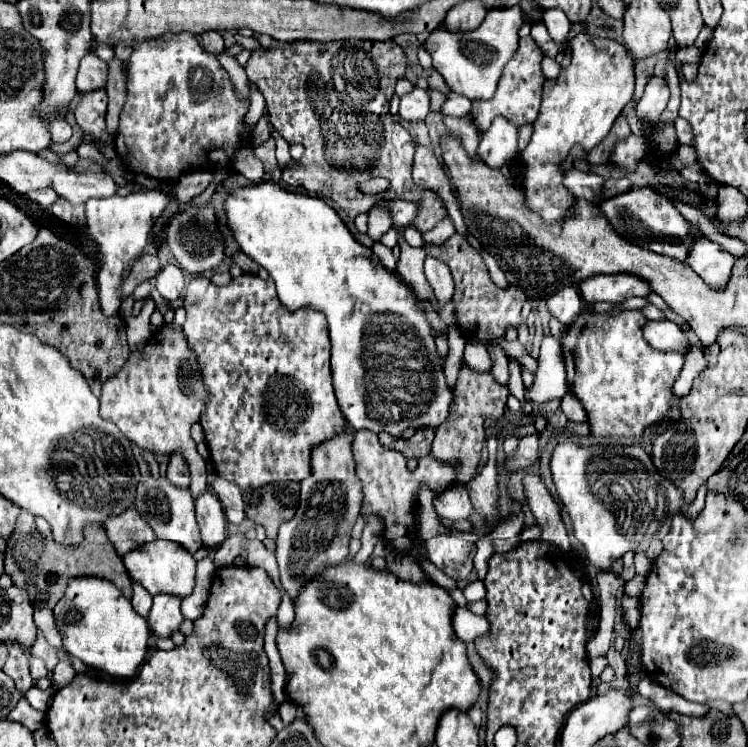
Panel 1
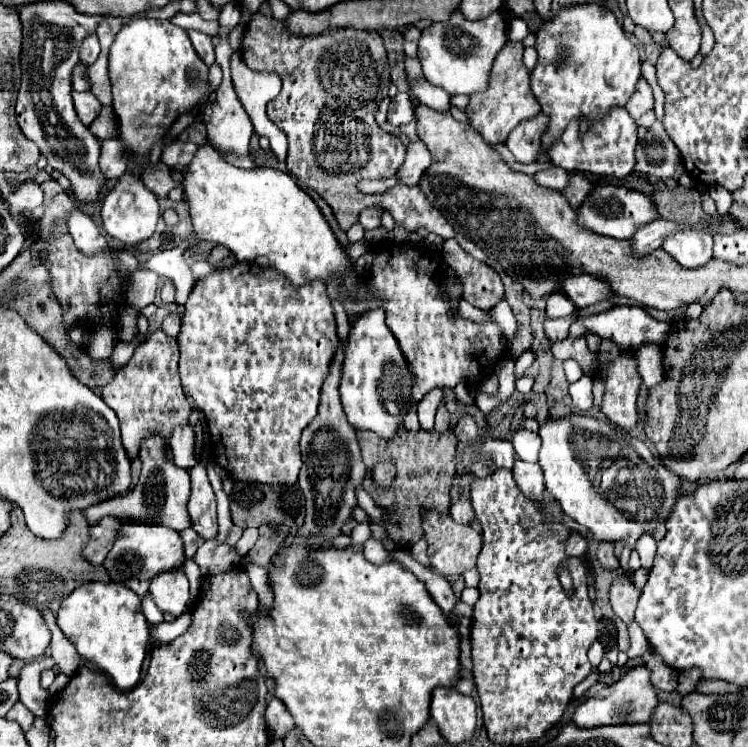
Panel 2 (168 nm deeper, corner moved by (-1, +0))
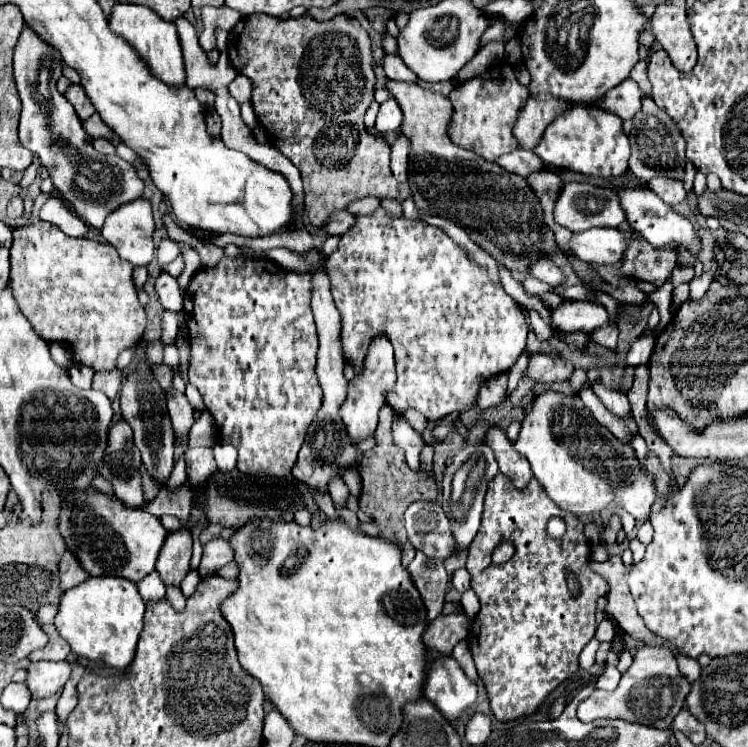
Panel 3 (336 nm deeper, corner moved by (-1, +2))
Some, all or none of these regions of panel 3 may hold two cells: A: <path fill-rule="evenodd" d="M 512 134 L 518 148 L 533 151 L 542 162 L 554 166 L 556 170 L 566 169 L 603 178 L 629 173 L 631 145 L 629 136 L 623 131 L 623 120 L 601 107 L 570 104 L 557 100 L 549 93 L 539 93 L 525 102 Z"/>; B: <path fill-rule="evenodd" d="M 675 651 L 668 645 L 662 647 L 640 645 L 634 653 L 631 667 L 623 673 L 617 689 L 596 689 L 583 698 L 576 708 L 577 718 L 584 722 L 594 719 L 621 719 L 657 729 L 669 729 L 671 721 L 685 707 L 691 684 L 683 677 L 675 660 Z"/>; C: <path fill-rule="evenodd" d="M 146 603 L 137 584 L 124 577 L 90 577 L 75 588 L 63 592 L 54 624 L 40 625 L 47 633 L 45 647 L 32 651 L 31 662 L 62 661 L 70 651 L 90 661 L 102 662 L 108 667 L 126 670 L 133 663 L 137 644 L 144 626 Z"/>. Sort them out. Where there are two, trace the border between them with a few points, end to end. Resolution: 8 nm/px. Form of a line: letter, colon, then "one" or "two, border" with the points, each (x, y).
A: two, border (572, 104), (544, 129), (541, 139), (533, 147), (533, 151)
B: one
C: two, border (54, 623), (55, 630), (72, 650)

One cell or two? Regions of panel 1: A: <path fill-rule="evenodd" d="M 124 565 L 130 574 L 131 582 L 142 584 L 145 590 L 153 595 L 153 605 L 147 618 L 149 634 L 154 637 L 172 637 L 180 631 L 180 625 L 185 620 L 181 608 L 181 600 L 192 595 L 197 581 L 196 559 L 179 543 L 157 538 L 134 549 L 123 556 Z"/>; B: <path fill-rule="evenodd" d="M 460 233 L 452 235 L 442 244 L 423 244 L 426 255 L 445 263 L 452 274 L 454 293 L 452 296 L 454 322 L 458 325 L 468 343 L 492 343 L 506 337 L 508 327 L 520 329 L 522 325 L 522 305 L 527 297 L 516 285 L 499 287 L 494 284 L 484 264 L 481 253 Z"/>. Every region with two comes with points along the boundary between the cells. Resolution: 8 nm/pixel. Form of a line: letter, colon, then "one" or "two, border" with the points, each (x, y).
A: two, border (153, 596), (156, 593), (167, 593), (181, 599)
B: one

